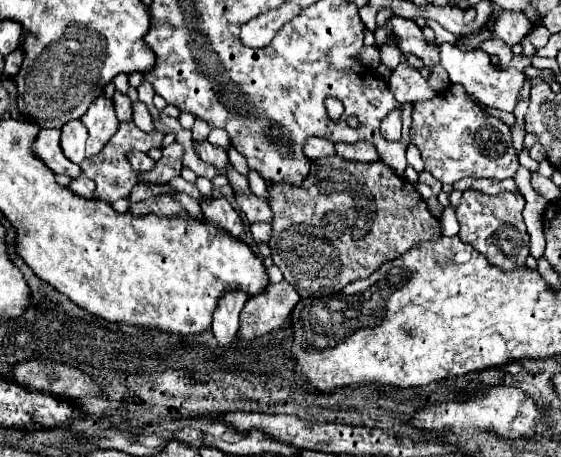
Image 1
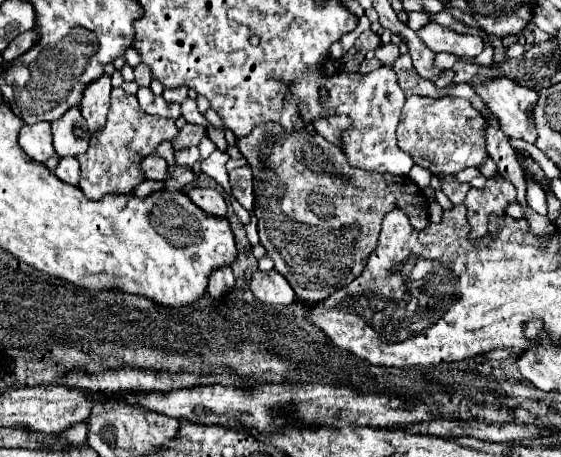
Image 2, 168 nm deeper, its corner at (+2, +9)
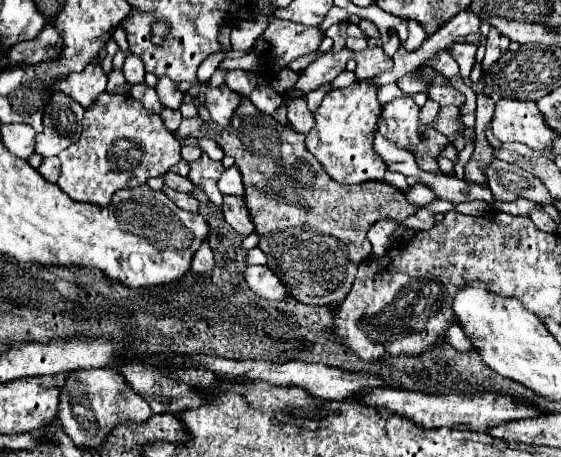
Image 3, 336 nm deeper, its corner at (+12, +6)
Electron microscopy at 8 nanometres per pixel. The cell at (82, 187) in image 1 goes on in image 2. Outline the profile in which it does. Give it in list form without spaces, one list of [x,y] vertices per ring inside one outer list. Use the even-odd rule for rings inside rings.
[[[60,158],[54,174],[66,184],[78,184],[78,178],[80,178],[78,160],[76,158]]]

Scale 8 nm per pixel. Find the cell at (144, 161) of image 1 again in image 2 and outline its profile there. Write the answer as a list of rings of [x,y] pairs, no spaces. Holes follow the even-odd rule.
[[[160,156],[144,158],[142,170],[144,170],[146,178],[150,178],[150,180],[166,180],[170,176],[168,174],[168,162],[164,158],[160,158]]]

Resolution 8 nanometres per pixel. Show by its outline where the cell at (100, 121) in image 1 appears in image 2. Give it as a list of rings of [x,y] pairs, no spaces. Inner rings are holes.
[[[102,74],[98,80],[90,82],[90,86],[86,86],[80,108],[82,108],[82,116],[88,122],[88,130],[96,132],[106,124],[106,112],[110,106],[110,76]]]

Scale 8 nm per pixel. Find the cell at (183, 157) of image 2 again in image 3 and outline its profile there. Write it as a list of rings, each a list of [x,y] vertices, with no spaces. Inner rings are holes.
[[[102,93],[92,105],[92,109],[86,109],[84,113],[84,129],[76,143],[72,143],[68,149],[64,149],[58,157],[62,161],[58,187],[74,201],[82,203],[94,203],[94,205],[110,205],[112,195],[126,187],[140,187],[150,177],[164,175],[170,167],[174,167],[180,161],[180,143],[174,137],[172,131],[168,131],[162,123],[160,115],[148,115],[146,109],[132,97],[132,95],[112,95]]]

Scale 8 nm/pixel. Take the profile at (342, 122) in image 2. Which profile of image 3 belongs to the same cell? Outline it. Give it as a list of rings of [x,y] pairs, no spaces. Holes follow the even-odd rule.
[[[290,99],[286,105],[288,105],[288,121],[294,131],[308,133],[316,125],[316,119],[308,109],[306,99]]]

